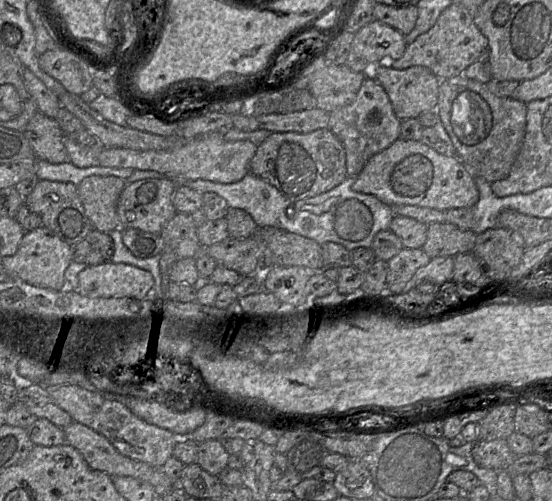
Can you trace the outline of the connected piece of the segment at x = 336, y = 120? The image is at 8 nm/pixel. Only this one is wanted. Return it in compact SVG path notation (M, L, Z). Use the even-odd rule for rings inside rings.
M369 74L354 101L330 112L330 129L342 142L346 153L347 175L355 178L368 160L400 138L401 120L396 116L384 88Z

